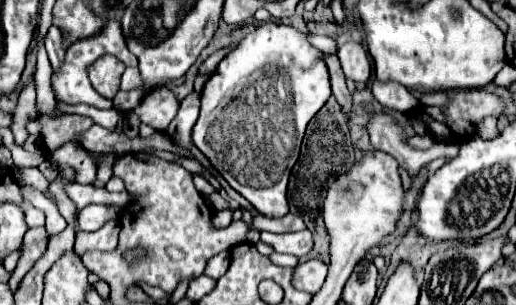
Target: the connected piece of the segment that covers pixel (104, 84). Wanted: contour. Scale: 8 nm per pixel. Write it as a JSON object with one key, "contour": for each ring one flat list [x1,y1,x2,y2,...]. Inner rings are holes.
{"contour":[[102,56,98,58,90,68,90,82,94,86,94,90,98,94,102,94,104,98,114,98,118,92,118,84,120,84,120,76,124,72,124,64,116,58,116,56]]}

